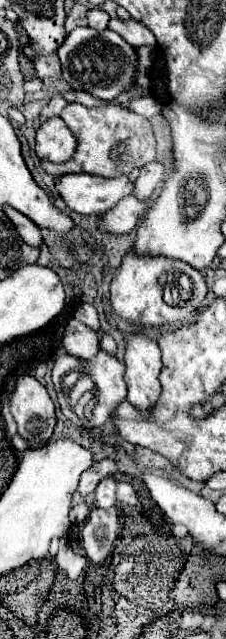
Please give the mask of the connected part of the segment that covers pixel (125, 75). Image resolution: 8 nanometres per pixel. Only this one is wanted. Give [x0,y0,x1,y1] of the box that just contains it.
[57,27,135,101]

